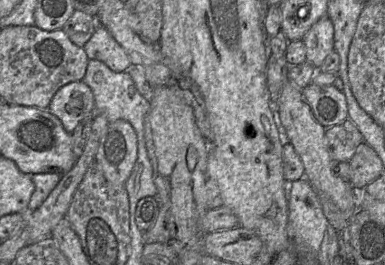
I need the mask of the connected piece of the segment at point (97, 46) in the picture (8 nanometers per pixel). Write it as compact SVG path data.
M103 26L96 27L91 38L83 46L89 59L104 62L112 71L122 72L131 65L123 47Z

